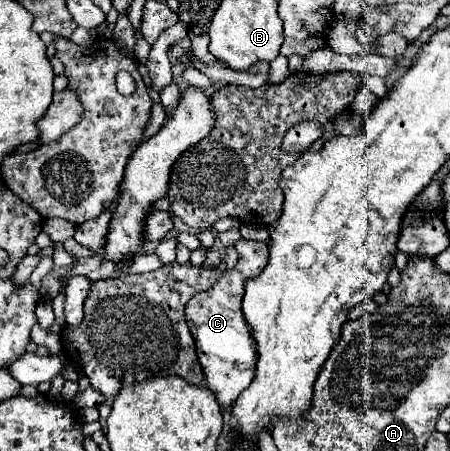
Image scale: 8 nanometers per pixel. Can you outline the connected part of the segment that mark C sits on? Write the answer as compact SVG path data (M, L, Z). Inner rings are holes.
M238 240L234 248L240 254L240 262L236 264L236 268L224 272L216 286L196 294L186 304L186 320L196 340L196 354L206 376L206 388L210 388L210 392L216 396L216 402L220 404L222 410L230 408L234 404L234 398L238 398L238 394L246 390L246 386L250 386L250 382L256 376L254 372L258 350L252 330L248 328L248 322L244 320L242 314L242 296L244 284L250 278L258 276L268 262L268 248L264 242Z

